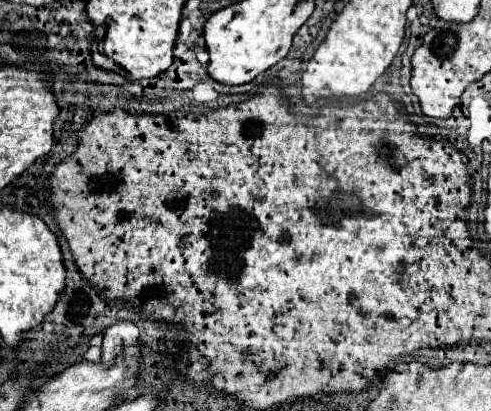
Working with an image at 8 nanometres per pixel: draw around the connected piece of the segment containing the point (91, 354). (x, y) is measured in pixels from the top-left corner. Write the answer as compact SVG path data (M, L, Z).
M95 334L91 338L91 346L85 354L85 360L89 360L89 362L99 362L101 360L101 338L103 338L101 334Z

